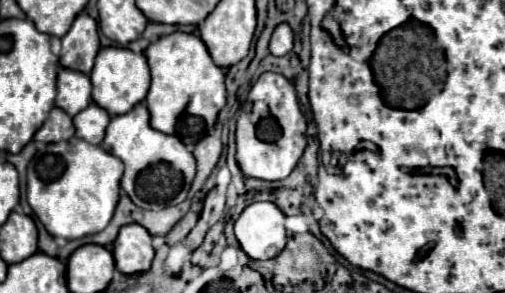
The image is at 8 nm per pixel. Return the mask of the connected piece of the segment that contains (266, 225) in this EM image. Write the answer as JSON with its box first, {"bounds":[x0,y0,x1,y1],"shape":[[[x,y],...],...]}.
{"bounds":[235,203,287,259],"shape":[[[251,203],[243,209],[239,219],[235,221],[235,235],[241,245],[241,249],[251,257],[251,259],[273,259],[279,255],[287,243],[285,237],[285,215],[275,203]]]}

